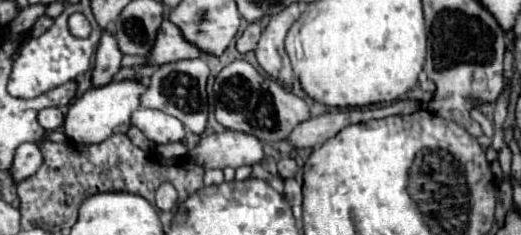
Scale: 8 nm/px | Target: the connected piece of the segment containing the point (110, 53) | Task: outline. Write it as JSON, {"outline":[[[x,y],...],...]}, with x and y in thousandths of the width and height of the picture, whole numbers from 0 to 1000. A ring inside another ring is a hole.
{"outline":[[[207,119],[196,128],[188,221],[184,221],[184,272],[180,272],[180,306],[177,306],[180,366],[207,357],[215,340],[215,323],[226,306],[230,255],[234,255],[234,221],[226,204],[226,170],[223,170],[219,136],[211,136]]]}

